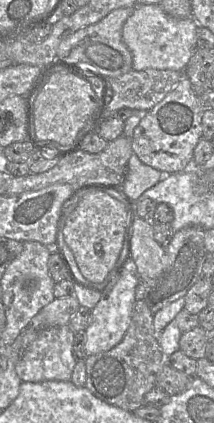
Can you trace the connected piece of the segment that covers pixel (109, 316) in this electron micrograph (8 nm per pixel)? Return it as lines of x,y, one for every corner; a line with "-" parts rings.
128,258
120,269
112,289
102,293
100,301
91,310
90,324
85,331
86,356
107,352
121,342
131,323
132,311
136,302
135,291
140,281
133,259

